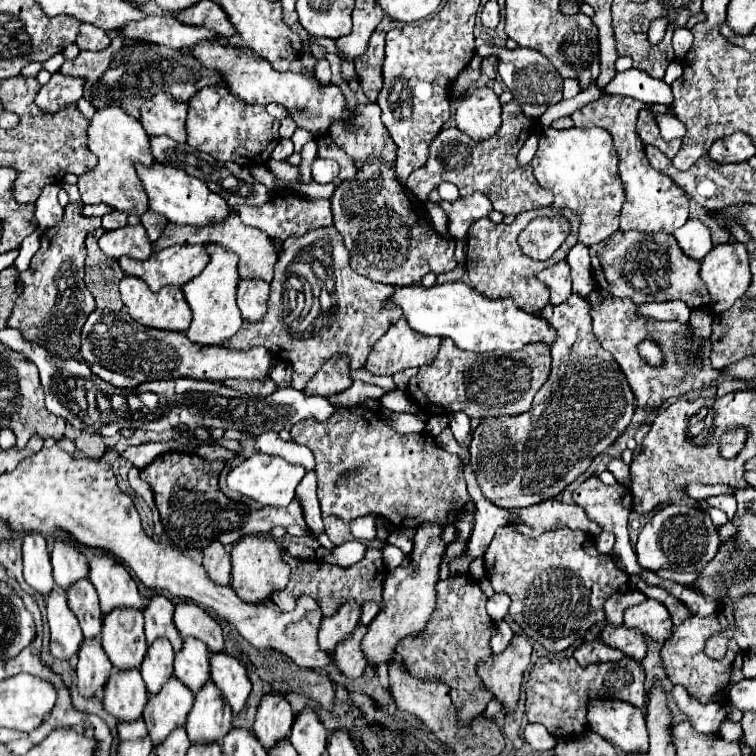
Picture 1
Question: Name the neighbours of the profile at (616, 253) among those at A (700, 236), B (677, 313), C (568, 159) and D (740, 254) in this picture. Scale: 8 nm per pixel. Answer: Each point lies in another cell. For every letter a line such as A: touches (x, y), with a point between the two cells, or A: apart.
A: touches (681, 249)
B: touches (667, 301)
C: touches (605, 238)
D: touches (705, 283)

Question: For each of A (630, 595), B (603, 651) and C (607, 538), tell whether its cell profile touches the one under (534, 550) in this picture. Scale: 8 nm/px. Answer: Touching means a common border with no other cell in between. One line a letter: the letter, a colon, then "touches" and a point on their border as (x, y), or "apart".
A: touches (610, 597)
B: touches (579, 642)
C: touches (597, 548)

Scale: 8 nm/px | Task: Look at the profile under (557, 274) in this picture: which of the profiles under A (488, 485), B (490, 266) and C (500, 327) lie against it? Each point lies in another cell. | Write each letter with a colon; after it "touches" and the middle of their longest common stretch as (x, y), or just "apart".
A: touches (563, 302)
B: touches (544, 283)
C: apart

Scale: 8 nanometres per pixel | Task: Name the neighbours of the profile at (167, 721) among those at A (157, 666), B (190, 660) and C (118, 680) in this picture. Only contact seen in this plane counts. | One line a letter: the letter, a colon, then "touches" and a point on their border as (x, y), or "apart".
A: touches (162, 687)
B: touches (184, 683)
C: touches (145, 706)

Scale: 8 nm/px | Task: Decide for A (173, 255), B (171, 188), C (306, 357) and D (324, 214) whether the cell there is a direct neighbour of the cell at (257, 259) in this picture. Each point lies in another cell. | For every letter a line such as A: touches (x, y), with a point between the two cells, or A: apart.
A: touches (178, 244)
B: touches (204, 225)
C: touches (274, 267)
D: touches (252, 225)

